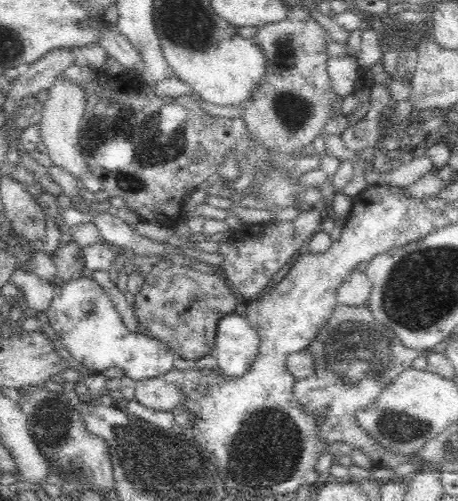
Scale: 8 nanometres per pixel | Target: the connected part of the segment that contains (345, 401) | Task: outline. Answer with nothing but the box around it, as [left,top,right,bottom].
[293,305,434,470]

